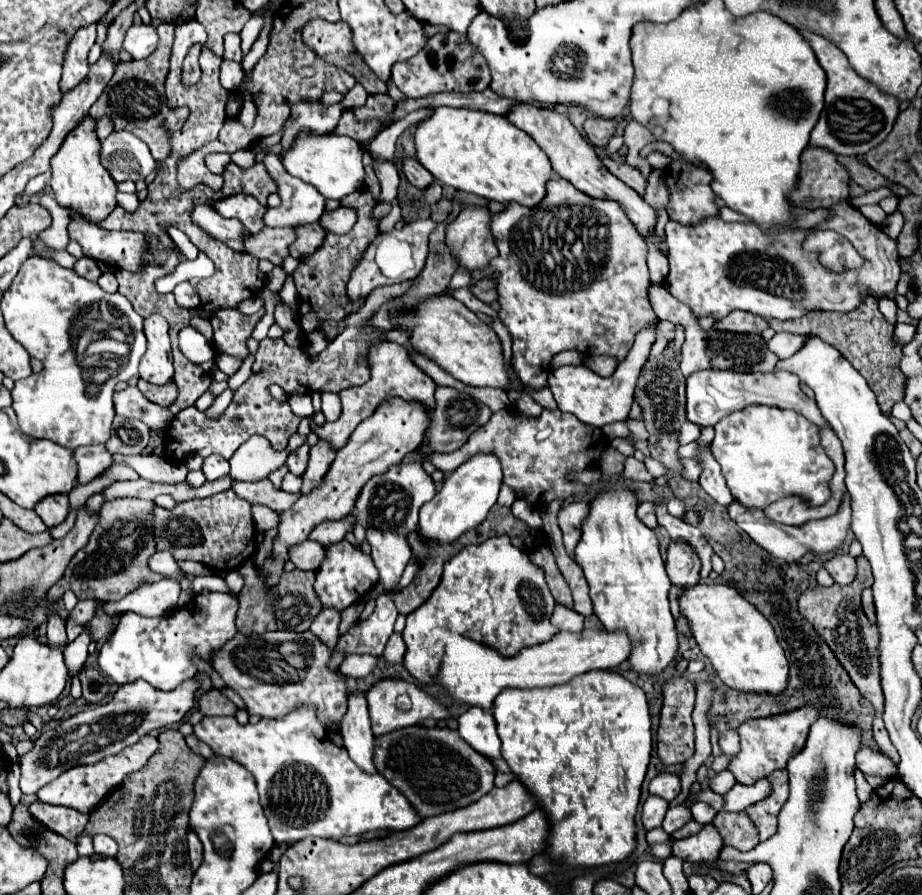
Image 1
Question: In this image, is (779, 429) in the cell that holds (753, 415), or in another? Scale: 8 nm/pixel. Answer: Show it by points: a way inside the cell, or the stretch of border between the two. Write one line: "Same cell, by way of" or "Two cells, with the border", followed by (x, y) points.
Same cell, by way of (765, 427)

